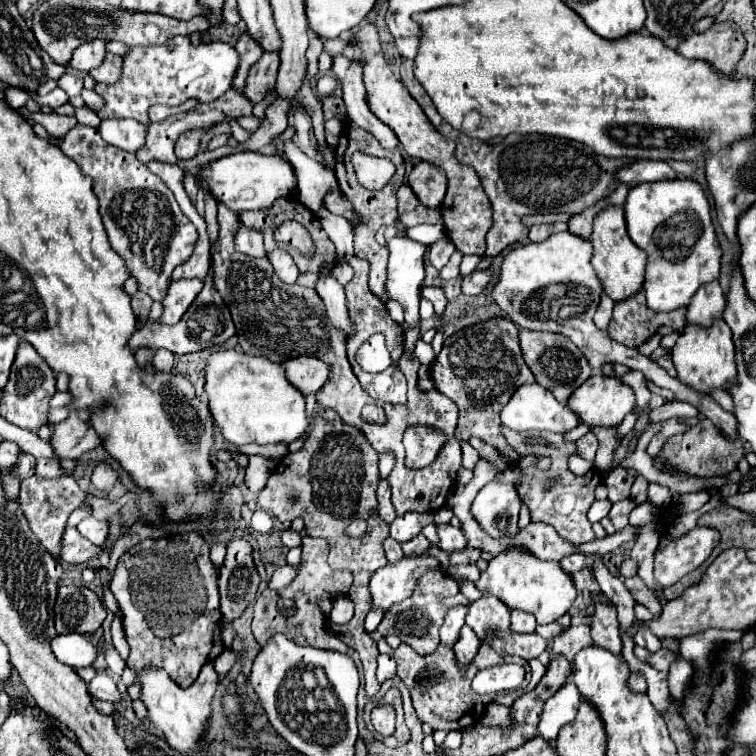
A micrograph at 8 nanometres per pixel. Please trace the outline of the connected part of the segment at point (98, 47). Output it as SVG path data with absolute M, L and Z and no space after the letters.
M99 39L83 43L81 47L77 47L73 51L69 65L77 71L91 71L91 69L99 67L99 63L103 61L103 55L105 55L105 43L107 41L99 41Z

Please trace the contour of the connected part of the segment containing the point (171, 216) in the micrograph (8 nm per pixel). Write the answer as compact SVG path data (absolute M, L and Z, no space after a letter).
M75 125L63 137L61 151L93 179L93 191L99 201L109 243L125 259L131 277L139 283L139 291L147 293L153 301L161 301L169 289L173 269L185 263L193 253L197 241L193 223L183 215L169 187L151 173L145 163L139 163L133 153L105 143L99 129Z

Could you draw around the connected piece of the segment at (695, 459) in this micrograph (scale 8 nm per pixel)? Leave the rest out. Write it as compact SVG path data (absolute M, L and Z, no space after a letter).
M705 419L699 421L695 427L687 429L685 433L667 439L659 455L653 459L653 463L657 469L685 473L691 477L715 477L715 475L729 475L733 469L737 469L741 457L743 457L743 443L729 441L727 437L721 435L719 429L715 429L715 425L709 419Z

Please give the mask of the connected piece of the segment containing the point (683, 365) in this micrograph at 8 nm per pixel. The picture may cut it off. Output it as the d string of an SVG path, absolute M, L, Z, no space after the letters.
M715 321L715 325L709 329L695 327L695 325L685 327L671 351L671 357L679 381L693 387L701 395L709 395L715 389L729 391L733 385L737 385L735 347L731 341L731 329L727 329L725 321Z

